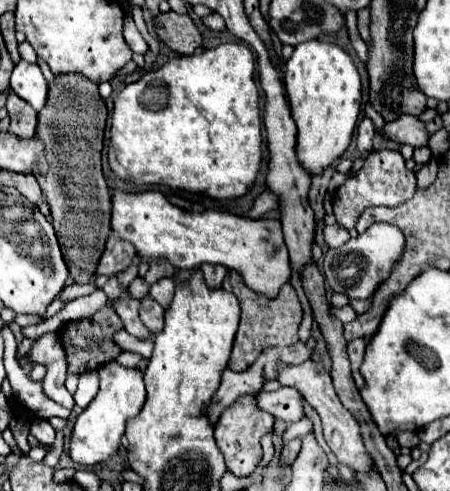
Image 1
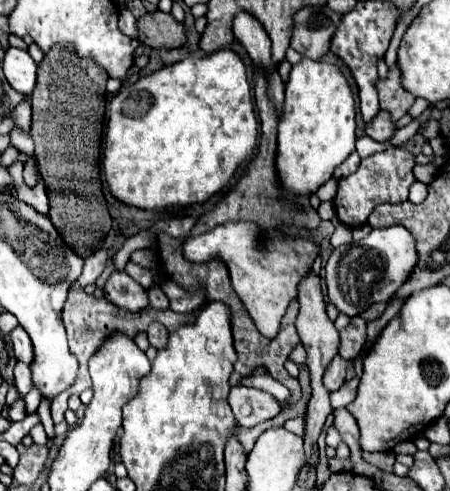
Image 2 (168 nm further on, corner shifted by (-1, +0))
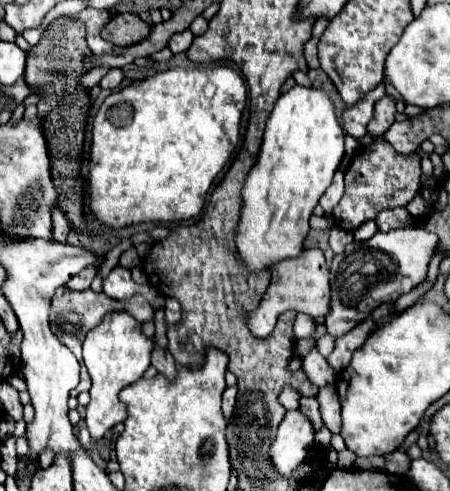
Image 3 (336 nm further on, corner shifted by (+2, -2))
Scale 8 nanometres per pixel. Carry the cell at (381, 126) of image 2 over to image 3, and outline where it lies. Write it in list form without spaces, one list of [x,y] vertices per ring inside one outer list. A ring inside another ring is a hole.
[[[382,82],[377,86],[377,89],[369,91],[363,99],[359,99],[353,107],[345,107],[343,113],[341,113],[345,133],[349,133],[353,137],[363,137],[367,133],[367,123],[373,117],[373,105],[375,105],[375,101],[379,101],[385,95],[386,89]]]

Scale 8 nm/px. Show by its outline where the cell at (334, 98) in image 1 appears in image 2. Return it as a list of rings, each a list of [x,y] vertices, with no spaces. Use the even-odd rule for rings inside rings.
[[[302,57],[300,63],[292,65],[288,83],[286,83],[286,101],[284,113],[278,125],[278,175],[282,177],[282,185],[292,193],[306,195],[316,191],[322,183],[326,183],[334,169],[354,151],[356,143],[356,107],[354,93],[342,71],[328,61],[314,61]]]

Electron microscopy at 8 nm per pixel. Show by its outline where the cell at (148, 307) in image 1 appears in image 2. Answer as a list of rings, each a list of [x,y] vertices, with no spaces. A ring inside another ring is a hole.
[[[158,321],[150,323],[146,335],[148,335],[150,345],[154,345],[156,349],[162,349],[166,345],[166,341],[168,341],[168,329],[162,323],[158,323]]]

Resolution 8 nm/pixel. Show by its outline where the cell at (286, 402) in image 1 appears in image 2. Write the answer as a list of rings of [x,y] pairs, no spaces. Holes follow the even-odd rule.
[[[234,387],[228,395],[228,403],[234,411],[238,425],[254,427],[266,419],[276,417],[282,409],[276,397],[252,387]]]

